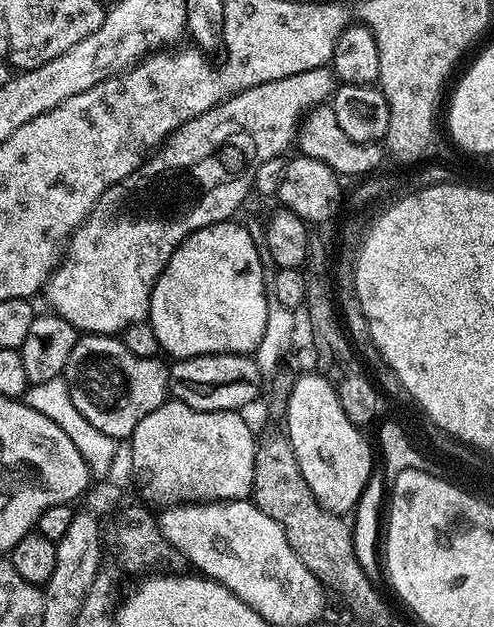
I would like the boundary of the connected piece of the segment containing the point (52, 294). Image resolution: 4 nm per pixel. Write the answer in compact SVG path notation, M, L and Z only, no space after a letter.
M329 66L317 67L316 69L308 69L304 73L296 73L292 77L284 77L280 81L268 81L264 85L256 85L252 89L242 91L239 95L233 95L230 99L224 100L218 107L208 109L208 113L204 113L200 117L196 117L192 121L188 121L182 127L171 134L165 143L150 156L148 163L150 164L150 205L148 209L144 209L140 213L140 217L130 219L126 217L124 221L110 221L112 217L104 217L102 223L83 223L77 231L74 232L73 238L70 239L68 245L68 254L62 263L59 264L57 271L50 277L50 282L44 288L44 296L51 303L53 314L58 315L64 321L68 321L78 330L79 333L89 333L92 335L112 335L117 336L125 331L128 325L133 323L144 323L150 318L150 302L152 301L152 289L156 285L156 281L160 277L160 273L164 273L164 269L168 265L168 261L172 257L172 253L182 244L192 232L204 229L213 223L224 223L235 218L234 215L238 211L238 206L246 199L246 194L251 194L254 185L254 174L259 167L265 162L272 161L284 156L286 150L290 147L290 142L295 142L296 136L300 131L300 120L298 118L305 116L307 113L314 111L315 108L323 106L333 96L336 90L336 76Z

